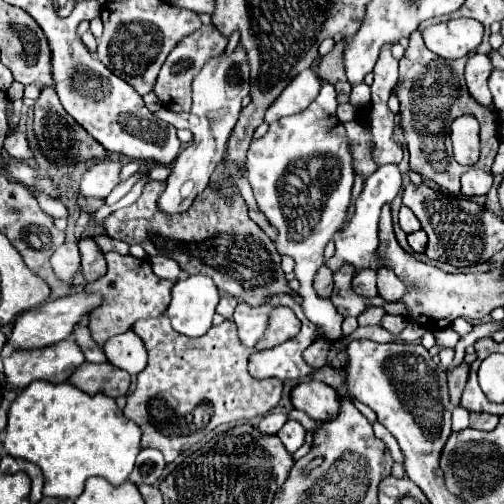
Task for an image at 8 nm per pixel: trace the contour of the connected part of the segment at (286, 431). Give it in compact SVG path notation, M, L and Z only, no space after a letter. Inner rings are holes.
M288 421L280 431L278 437L282 439L284 447L288 449L288 453L294 453L296 449L300 449L304 445L304 437L306 437L306 429L298 423L298 421Z

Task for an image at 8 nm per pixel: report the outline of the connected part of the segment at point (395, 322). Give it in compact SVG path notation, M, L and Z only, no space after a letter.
M384 315L380 325L384 329L388 329L390 333L400 333L406 327L406 319L404 317L396 317L396 315Z

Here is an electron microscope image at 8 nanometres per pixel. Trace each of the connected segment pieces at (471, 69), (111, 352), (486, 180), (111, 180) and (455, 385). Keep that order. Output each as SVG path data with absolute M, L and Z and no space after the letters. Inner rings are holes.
M476 53L466 63L468 91L484 107L488 107L492 103L492 95L490 95L490 89L488 89L488 77L490 77L492 69L494 69L494 65L492 65L488 55L478 55Z
M126 331L114 339L108 339L102 349L114 367L124 369L130 375L138 375L146 367L148 355L142 339L134 331Z
M470 167L466 173L462 173L462 195L464 197L480 197L486 195L492 187L492 173Z
M104 159L92 165L80 181L80 193L86 197L100 197L106 199L110 191L120 183L120 161Z
M462 363L462 365L458 365L458 367L448 371L448 387L450 387L452 405L460 405L460 395L462 395L462 389L466 385L468 371L470 371L468 363Z

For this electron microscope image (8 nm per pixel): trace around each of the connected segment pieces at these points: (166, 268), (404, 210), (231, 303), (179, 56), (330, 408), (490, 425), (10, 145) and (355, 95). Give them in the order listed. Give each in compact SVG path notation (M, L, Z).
M148 257L154 273L158 277L164 277L164 279L178 279L182 277L182 269L178 267L178 263L170 257Z
M400 207L400 227L404 233L414 233L420 229L420 221L416 219L416 215L408 209L408 207Z
M222 297L222 299L220 299L220 303L218 303L218 309L216 309L216 311L218 311L220 315L224 315L226 319L230 319L230 317L232 317L232 313L234 313L236 303L238 303L238 301L236 301L234 297Z
M202 25L202 29L186 35L186 39L182 39L182 43L178 43L174 47L174 51L168 55L168 59L164 61L160 75L156 79L154 85L154 93L160 99L160 103L172 111L190 111L192 105L192 95L190 95L190 83L194 79L194 75L202 69L202 65L214 57L214 55L222 55L222 51L226 49L228 39L214 27L214 25Z
M306 381L292 391L294 409L304 411L314 421L330 421L340 411L340 401L336 391L322 381Z
M470 413L470 427L480 431L492 431L496 427L496 417L490 413Z
M10 133L4 141L4 149L14 157L14 159L20 159L20 161L26 161L26 159L32 159L32 149L28 145L28 139L24 133Z
M366 83L354 85L352 95L350 95L350 103L358 107L358 105L366 105L368 101L370 101L370 87Z

